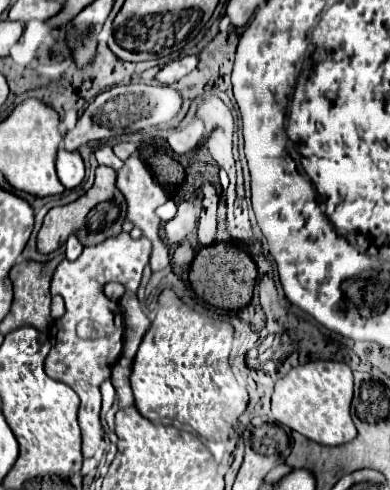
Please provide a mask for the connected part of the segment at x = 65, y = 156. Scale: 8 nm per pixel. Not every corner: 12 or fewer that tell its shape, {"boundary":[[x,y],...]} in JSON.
{"boundary":[[57,151],[57,175],[67,189],[85,177],[77,151]]}

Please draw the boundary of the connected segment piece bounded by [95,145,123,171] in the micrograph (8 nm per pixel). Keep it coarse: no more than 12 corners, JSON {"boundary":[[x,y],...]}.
{"boundary":[[109,145],[95,151],[99,165],[119,171],[123,161]]}

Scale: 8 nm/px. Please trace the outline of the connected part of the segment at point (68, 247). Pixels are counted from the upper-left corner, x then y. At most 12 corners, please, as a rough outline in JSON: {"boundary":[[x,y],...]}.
{"boundary":[[75,235],[65,243],[65,257],[75,261],[83,251],[83,245]]}

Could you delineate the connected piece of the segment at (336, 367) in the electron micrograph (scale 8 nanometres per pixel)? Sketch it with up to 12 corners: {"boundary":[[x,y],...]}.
{"boundary":[[341,361],[293,367],[271,413],[321,445],[357,435],[353,373]]}

